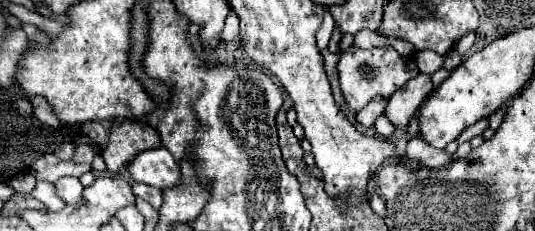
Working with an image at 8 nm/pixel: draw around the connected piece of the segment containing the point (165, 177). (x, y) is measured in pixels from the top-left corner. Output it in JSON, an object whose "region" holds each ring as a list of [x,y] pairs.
{"region":[[[166,147],[142,151],[128,165],[128,171],[134,181],[158,187],[162,191],[172,189],[176,183],[180,183],[180,163]]]}

